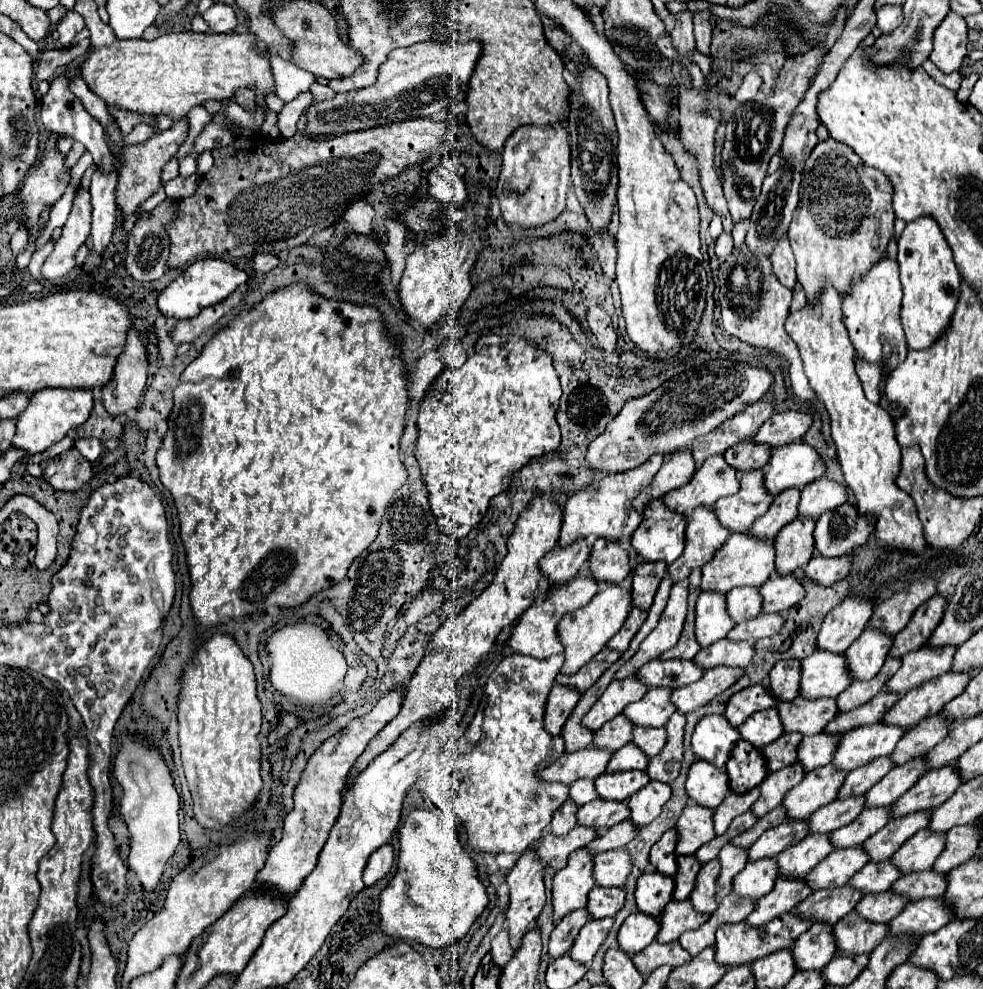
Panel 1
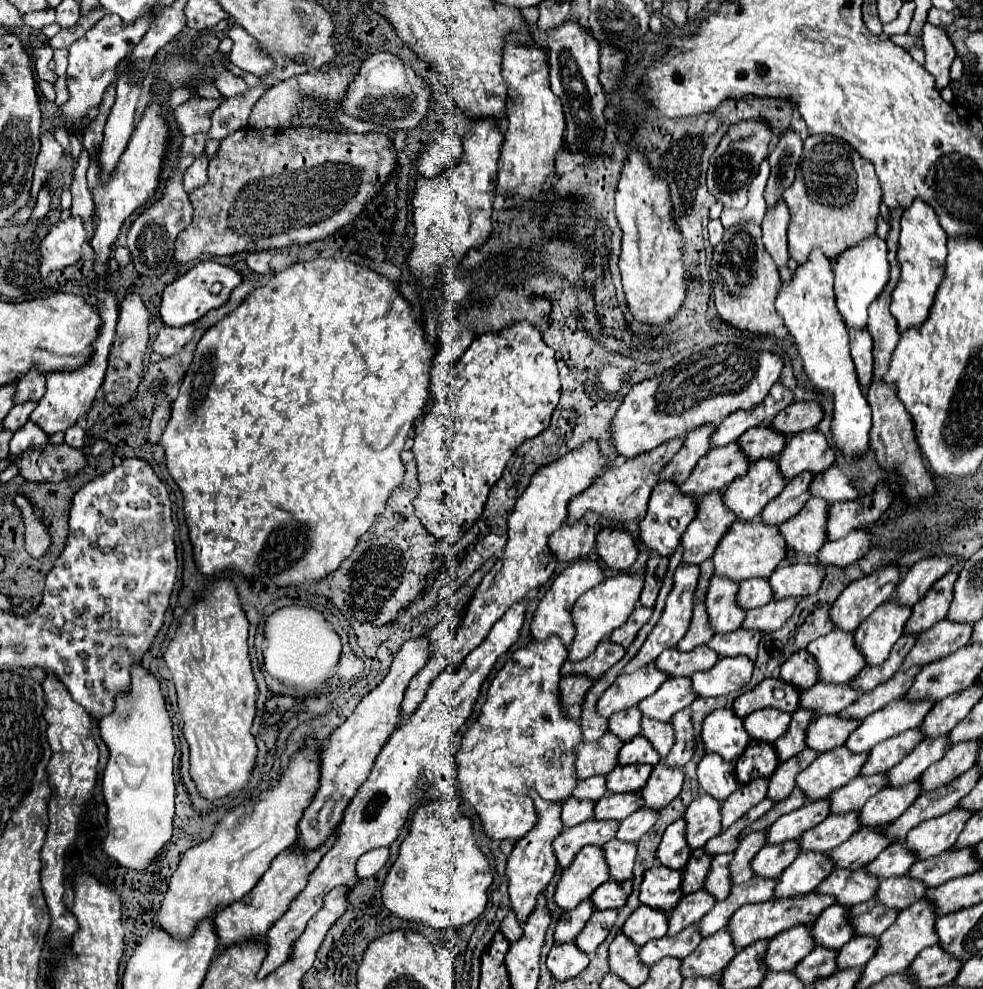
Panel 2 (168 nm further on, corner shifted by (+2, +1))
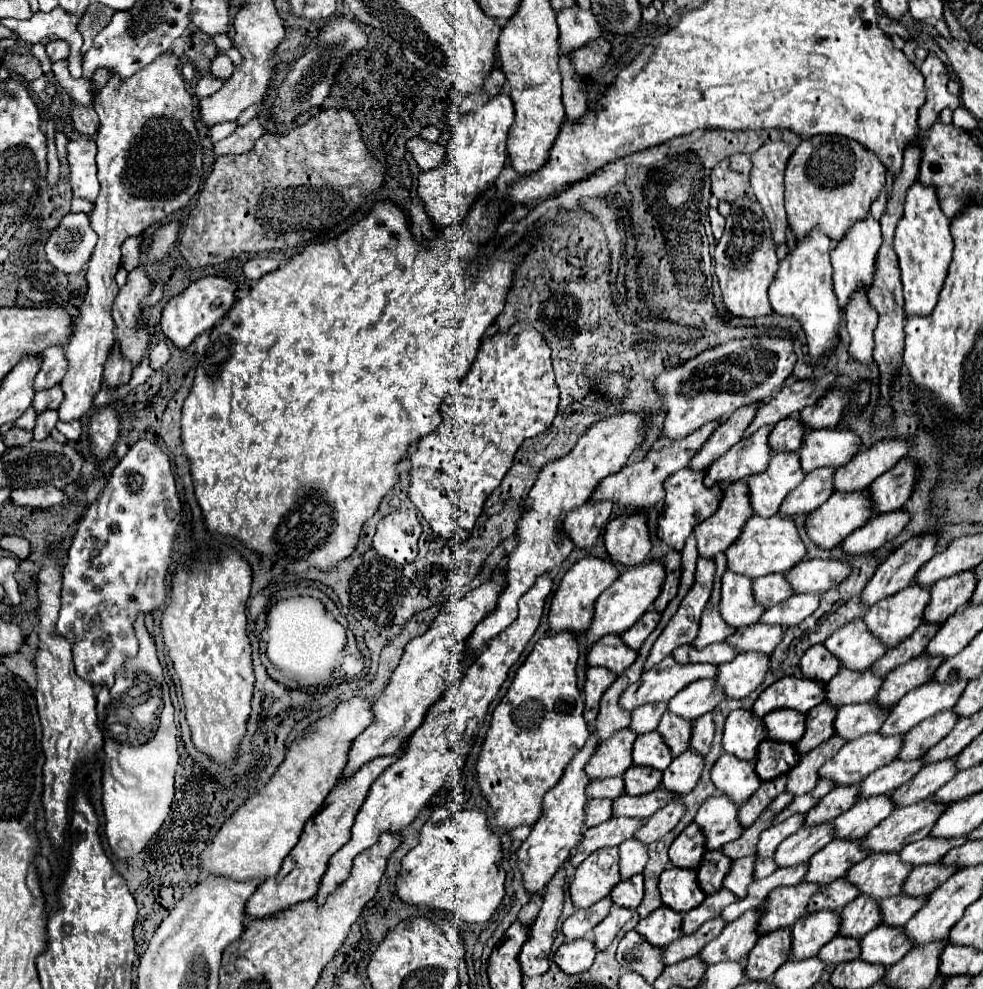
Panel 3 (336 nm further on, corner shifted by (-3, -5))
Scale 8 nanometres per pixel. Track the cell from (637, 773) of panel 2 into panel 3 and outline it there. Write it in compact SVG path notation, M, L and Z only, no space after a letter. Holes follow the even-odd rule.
M631 766L623 774L623 780L625 780L625 794L641 796L641 794L647 794L659 786L661 772L651 770L647 766Z

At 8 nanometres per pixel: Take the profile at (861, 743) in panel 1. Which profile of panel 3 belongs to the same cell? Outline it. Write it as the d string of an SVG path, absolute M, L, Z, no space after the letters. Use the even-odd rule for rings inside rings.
M927 682L927 684L923 684L921 688L903 696L891 708L879 734L881 736L907 734L913 726L917 726L925 718L931 718L931 716L955 706L959 694L963 692L963 686L967 686L967 682L947 682L947 684Z

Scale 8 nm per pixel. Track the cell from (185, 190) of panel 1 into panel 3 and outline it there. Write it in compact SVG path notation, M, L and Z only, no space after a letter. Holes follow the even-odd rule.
M259 118L249 120L245 126L237 128L231 136L219 140L217 144L213 144L213 154L221 156L221 154L243 154L247 150L251 150L251 146L255 144L255 140L259 136L265 134L265 128L261 126Z

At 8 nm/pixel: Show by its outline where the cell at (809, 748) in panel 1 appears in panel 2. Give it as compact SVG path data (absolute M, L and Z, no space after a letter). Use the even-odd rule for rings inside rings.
M836 714L820 716L810 724L806 744L808 744L808 748L816 750L818 754L828 752L828 750L844 744L848 740L848 736L858 728L858 724L860 724L860 720L842 720Z

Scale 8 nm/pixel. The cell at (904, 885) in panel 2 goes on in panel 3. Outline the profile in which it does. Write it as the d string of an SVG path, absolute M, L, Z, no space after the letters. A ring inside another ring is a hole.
M939 862L933 866L919 866L919 868L913 868L911 874L905 878L901 890L903 894L913 896L913 898L927 896L939 884L943 884L951 874L955 874L951 866L939 866Z

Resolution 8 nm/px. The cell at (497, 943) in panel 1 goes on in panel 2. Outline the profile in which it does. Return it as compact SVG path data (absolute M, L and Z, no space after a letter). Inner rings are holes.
M510 910L508 914L506 914L506 918L502 920L502 924L500 924L500 930L502 930L502 934L510 940L510 942L516 942L520 936L522 936L522 924L518 922L518 918L516 918L516 914Z

